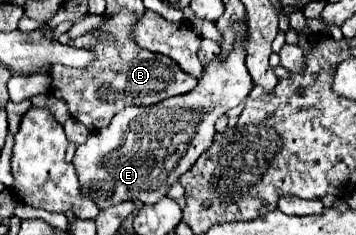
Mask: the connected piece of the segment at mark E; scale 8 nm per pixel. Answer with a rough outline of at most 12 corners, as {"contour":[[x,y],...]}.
{"contour":[[246,16],[192,92],[126,106],[74,164],[100,208],[154,204],[254,88]]}

